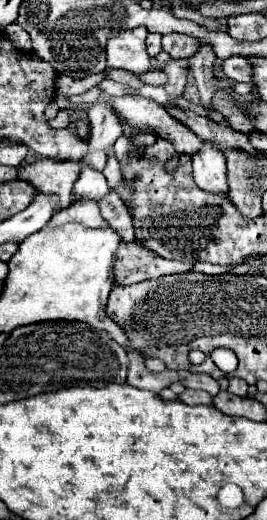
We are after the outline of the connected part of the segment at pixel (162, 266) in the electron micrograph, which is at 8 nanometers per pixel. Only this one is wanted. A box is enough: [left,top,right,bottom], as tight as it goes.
[115,243,191,285]

